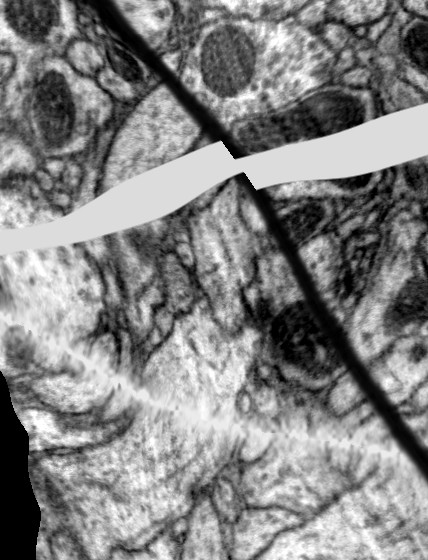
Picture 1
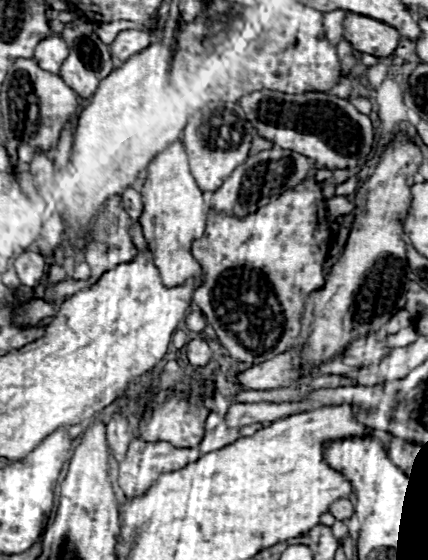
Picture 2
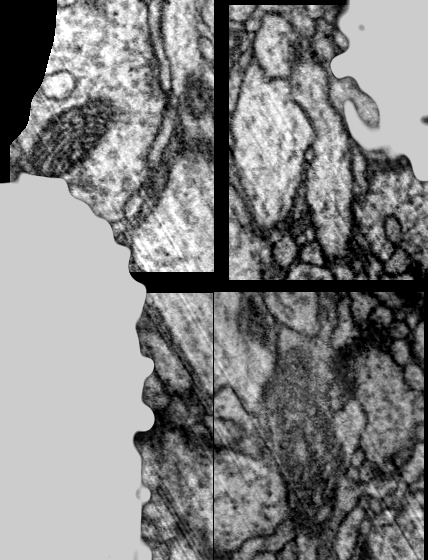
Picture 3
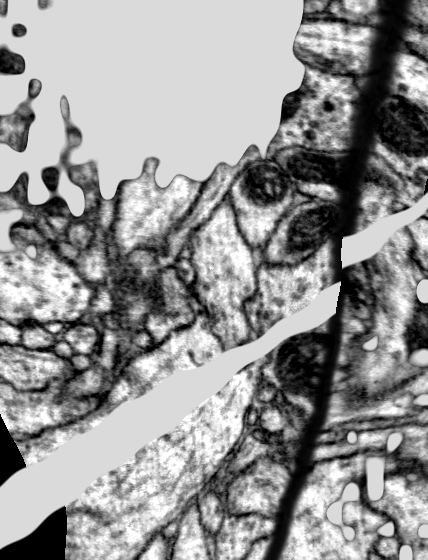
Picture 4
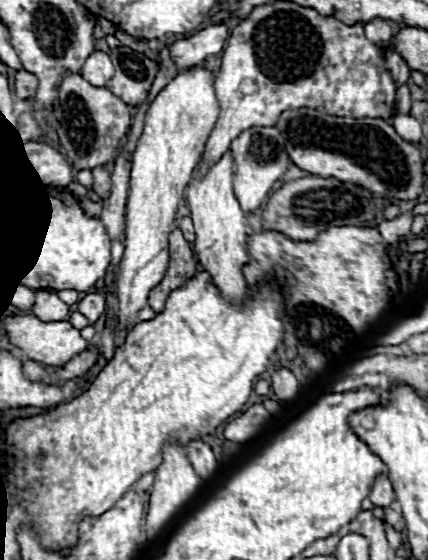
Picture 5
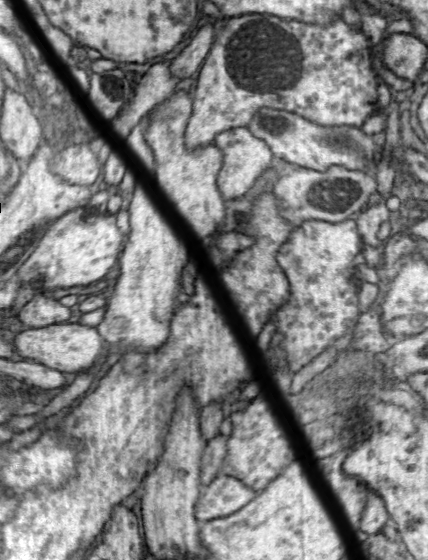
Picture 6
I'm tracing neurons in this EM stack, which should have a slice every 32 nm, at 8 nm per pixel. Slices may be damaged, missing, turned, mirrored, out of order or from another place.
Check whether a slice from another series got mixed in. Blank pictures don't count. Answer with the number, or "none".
3

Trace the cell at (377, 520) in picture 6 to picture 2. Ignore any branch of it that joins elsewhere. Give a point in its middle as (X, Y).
(342, 510)

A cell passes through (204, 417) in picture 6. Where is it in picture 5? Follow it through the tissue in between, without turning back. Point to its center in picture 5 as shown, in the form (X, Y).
(204, 462)

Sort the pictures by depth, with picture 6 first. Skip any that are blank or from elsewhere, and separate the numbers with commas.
6, 5, 1, 4, 2

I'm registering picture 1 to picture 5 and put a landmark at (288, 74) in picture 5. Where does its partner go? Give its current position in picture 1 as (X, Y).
(230, 86)

